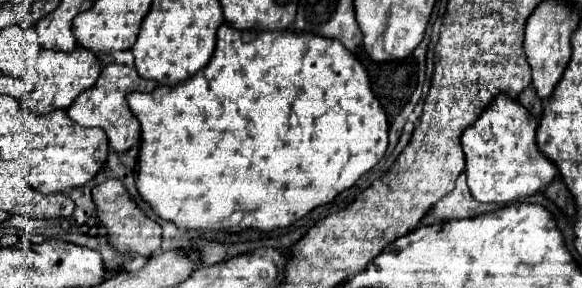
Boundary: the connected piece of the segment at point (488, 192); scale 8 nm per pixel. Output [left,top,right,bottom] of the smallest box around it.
[461,95,557,205]

